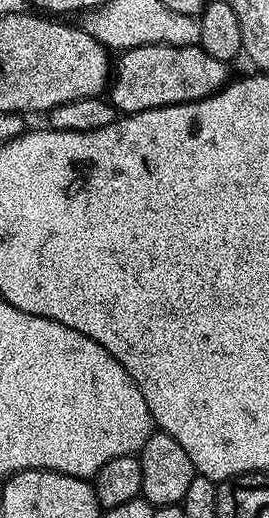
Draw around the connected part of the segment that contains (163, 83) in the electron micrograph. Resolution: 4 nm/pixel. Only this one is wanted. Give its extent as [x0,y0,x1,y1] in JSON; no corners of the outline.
[108,45,228,115]

